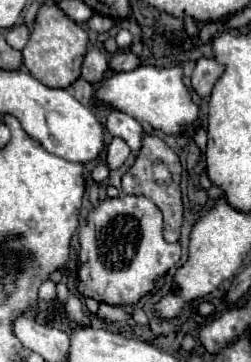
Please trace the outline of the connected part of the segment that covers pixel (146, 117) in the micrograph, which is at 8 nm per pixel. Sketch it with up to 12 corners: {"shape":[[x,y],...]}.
{"shape":[[138,66],[94,94],[166,134],[194,124],[182,68]]}

